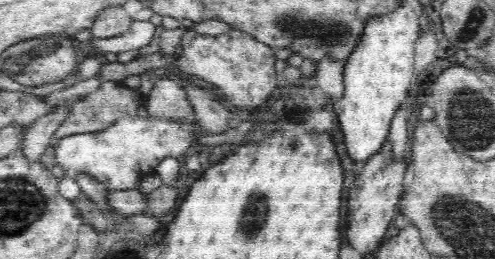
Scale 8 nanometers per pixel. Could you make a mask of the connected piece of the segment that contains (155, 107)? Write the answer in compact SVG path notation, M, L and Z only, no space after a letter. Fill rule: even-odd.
M164 75L155 78L154 88L147 98L147 111L153 117L186 117L191 121L195 115L183 85L175 77Z

